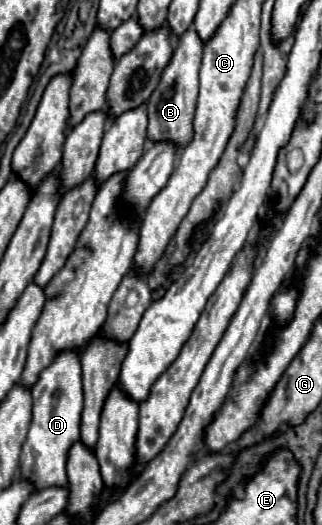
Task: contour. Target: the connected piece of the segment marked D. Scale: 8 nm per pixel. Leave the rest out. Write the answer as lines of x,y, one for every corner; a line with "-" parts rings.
61,350
53,362
39,374
39,380
31,386
33,394
33,420
27,440
21,450
21,476
35,482
37,490
47,486
65,486
65,462
67,446
79,438
83,388
81,388
81,362
75,350

